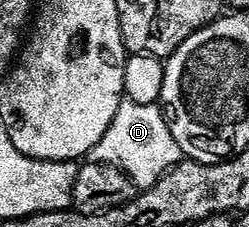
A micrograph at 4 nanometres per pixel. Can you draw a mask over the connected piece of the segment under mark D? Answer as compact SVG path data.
M128 100L122 101L119 112L112 120L103 140L87 156L89 162L120 170L136 189L149 190L169 170L172 170L183 155L170 134L168 122L158 105L143 107Z

